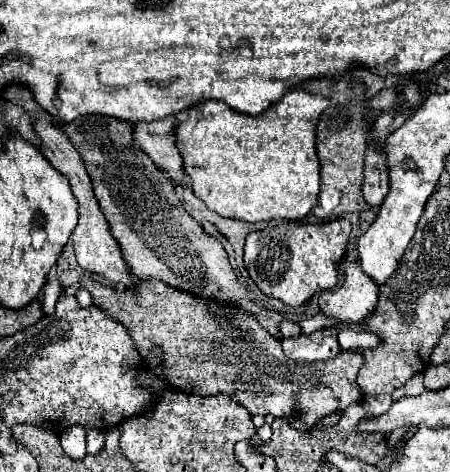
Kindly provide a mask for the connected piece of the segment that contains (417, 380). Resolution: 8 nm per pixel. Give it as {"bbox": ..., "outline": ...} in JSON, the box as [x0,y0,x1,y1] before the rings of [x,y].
{"bbox":[392,374,424,400],"outline":[[[416,374],[416,376],[412,376],[412,378],[404,384],[404,388],[398,388],[396,392],[392,392],[392,398],[398,400],[398,398],[402,398],[402,396],[420,396],[422,392],[424,392],[422,374]]]}

